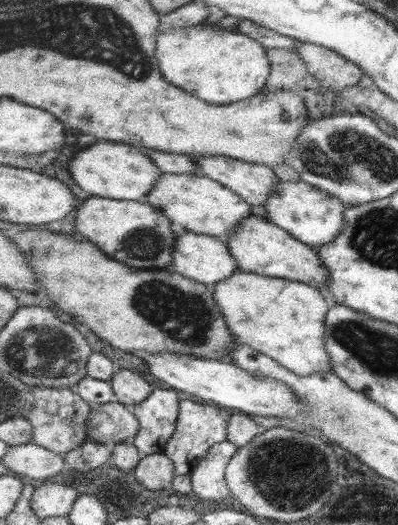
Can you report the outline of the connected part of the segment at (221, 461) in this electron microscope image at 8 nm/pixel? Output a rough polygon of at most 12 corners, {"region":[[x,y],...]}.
{"region":[[216,443],[190,473],[202,499],[231,499],[225,473],[239,447]]}

